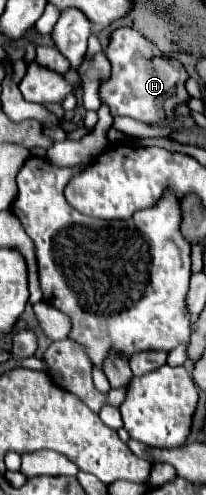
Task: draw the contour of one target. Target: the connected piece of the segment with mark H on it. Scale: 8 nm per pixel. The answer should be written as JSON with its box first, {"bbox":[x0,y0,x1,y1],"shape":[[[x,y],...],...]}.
{"bbox":[100,27,188,123],"shape":[[[120,27],[112,33],[106,57],[112,63],[112,77],[100,87],[100,101],[110,107],[112,115],[128,115],[142,123],[156,123],[164,117],[172,117],[176,103],[186,103],[188,93],[184,89],[186,71],[176,59],[164,59],[160,51],[146,41],[138,31]]]}

